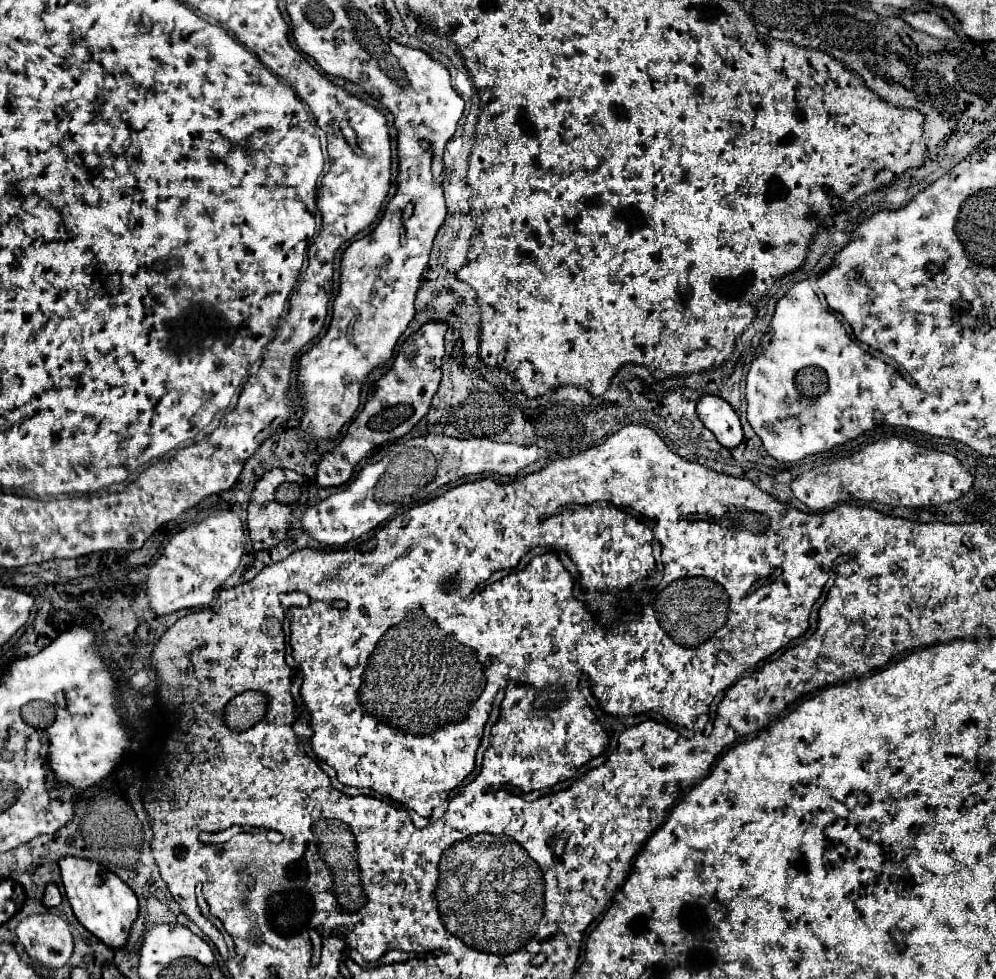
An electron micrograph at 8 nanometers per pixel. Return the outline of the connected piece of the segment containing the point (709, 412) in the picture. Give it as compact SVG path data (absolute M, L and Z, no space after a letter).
M701 396L697 400L697 416L703 422L703 426L715 434L715 438L721 446L735 448L743 442L743 430L741 430L739 416L735 414L735 410L723 398L719 398L719 396Z

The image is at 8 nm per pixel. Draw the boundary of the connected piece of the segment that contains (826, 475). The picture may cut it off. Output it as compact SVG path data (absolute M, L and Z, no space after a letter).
M893 436L873 442L849 458L803 472L791 482L791 490L813 512L819 512L851 498L889 506L935 506L957 500L971 488L971 484L973 476L955 456L927 450Z

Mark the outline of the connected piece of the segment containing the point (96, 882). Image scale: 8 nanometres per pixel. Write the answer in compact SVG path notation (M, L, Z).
M67 856L59 862L59 868L61 868L67 900L77 920L93 936L99 936L99 940L109 948L115 948L115 950L123 948L129 940L131 926L139 914L135 892L131 892L131 888L123 880L119 880L119 876L113 876L113 872L107 872L105 866L85 858Z

